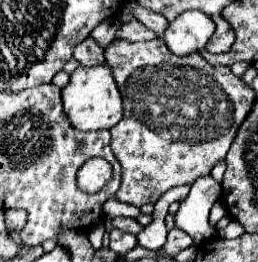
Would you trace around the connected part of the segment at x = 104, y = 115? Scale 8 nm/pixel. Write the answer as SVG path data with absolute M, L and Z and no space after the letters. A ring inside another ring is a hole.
M105 65L77 67L75 73L71 75L69 85L63 89L61 101L63 101L63 113L67 115L71 127L79 129L79 131L111 129L123 117L121 93L119 93L117 85L113 83L113 75L111 75L109 67L105 67Z

